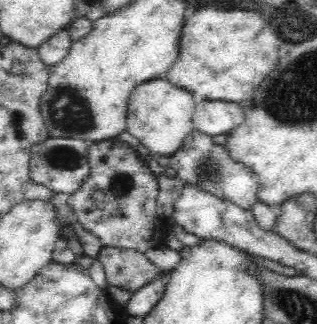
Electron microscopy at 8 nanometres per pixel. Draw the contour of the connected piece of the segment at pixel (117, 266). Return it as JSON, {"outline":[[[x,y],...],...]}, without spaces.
{"outline":[[[104,246],[97,260],[103,263],[110,286],[131,295],[165,275],[157,263],[135,249]]]}

